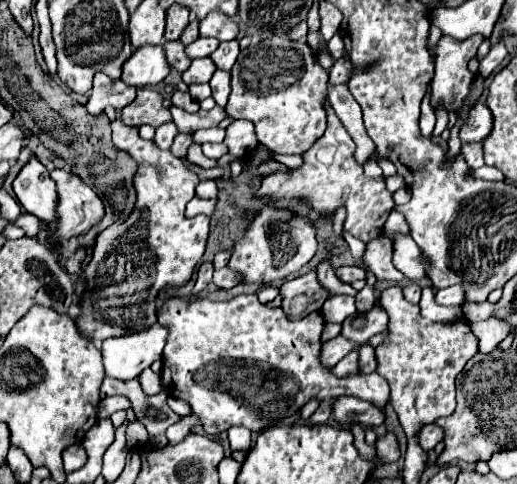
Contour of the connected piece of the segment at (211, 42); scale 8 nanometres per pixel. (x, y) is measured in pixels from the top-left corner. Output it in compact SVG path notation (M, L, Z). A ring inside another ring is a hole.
M199 37L195 43L187 45L185 51L187 51L187 55L191 59L195 59L195 57L209 57L217 47L219 47L219 39L203 39L203 37Z

